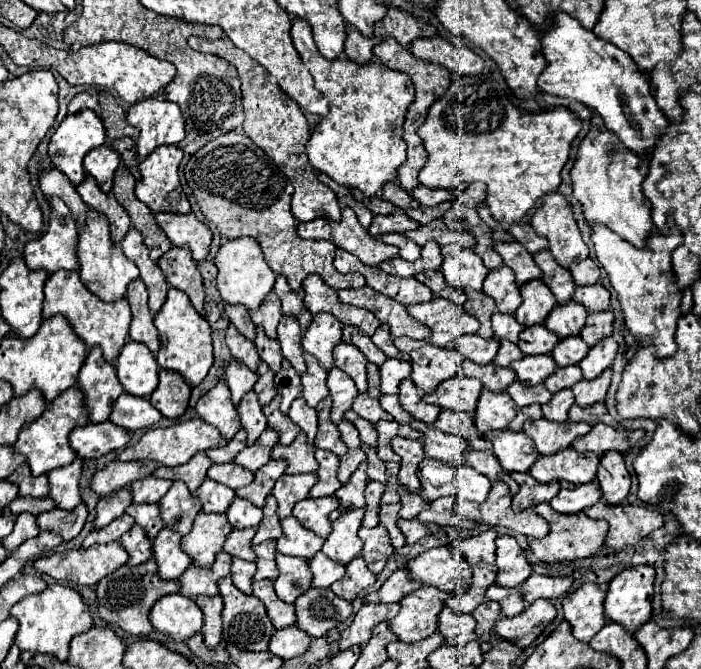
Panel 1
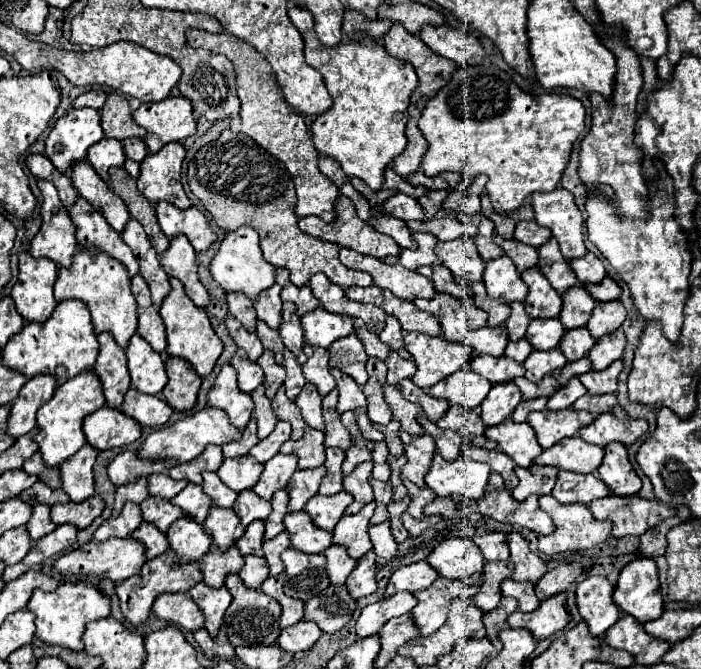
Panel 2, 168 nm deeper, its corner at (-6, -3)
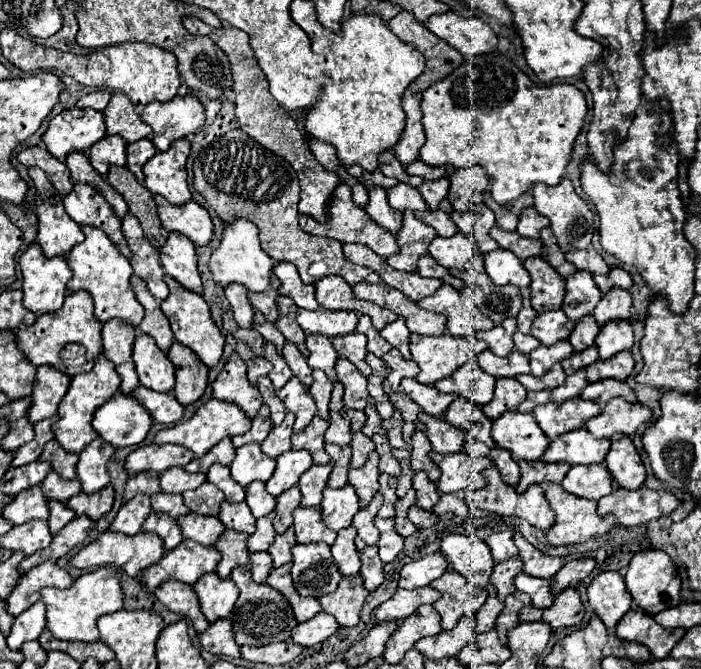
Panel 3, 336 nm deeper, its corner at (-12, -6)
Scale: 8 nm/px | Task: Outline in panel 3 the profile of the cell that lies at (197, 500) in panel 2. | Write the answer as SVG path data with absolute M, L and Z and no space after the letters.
M208 481L202 483L198 489L184 491L184 503L194 513L218 515L222 501L224 501L224 493Z

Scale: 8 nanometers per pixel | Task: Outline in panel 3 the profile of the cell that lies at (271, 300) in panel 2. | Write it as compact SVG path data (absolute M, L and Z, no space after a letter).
M272 279L272 289L262 291L262 293L248 293L248 301L254 309L258 309L268 321L278 319L278 309L276 309L276 297L278 297L278 281Z

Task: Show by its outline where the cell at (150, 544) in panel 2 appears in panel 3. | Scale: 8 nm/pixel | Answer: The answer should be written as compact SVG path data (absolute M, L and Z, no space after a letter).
M150 513L142 525L142 531L156 533L164 539L164 549L174 549L182 541L182 531L176 519L166 513Z

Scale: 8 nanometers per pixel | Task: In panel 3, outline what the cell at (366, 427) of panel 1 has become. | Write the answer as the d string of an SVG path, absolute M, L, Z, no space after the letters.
M372 397L368 399L368 405L366 405L364 413L366 413L366 425L362 427L364 435L368 435L368 437L372 437L374 433L382 433L382 435L384 435L384 429L382 429L382 425L380 425L382 419L380 419L376 407L374 407L374 399L372 399Z

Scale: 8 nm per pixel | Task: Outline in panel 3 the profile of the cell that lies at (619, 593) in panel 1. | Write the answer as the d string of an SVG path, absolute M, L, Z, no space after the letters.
M646 549L640 551L632 557L630 565L628 565L628 573L626 573L626 585L628 591L632 593L634 605L644 609L648 615L656 615L668 607L676 607L680 605L680 587L682 587L682 579L678 575L678 567L674 565L674 561L670 559L668 553L658 551L658 549Z

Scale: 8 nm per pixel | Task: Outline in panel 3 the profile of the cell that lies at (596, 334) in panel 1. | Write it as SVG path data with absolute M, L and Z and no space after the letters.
M614 287L606 295L602 295L600 303L594 309L594 319L598 321L598 325L604 325L610 319L628 319L630 305L632 305L630 291Z

